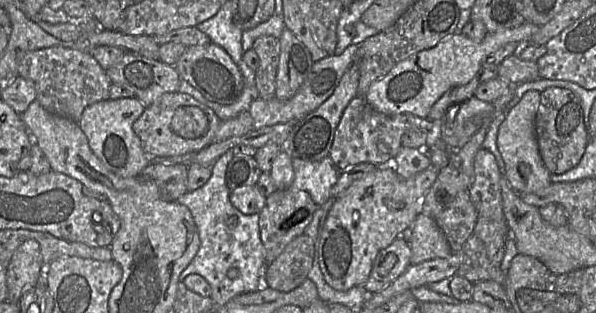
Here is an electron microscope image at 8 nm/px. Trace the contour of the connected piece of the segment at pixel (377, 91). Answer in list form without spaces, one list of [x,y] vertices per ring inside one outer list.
[[[530,22],[497,32],[487,32],[481,42],[475,42],[462,33],[454,34],[431,49],[423,50],[396,64],[383,78],[375,81],[364,98],[376,111],[385,115],[410,113],[427,118],[433,105],[448,90],[466,85],[481,69],[486,60],[508,43],[528,45],[539,27]]]

